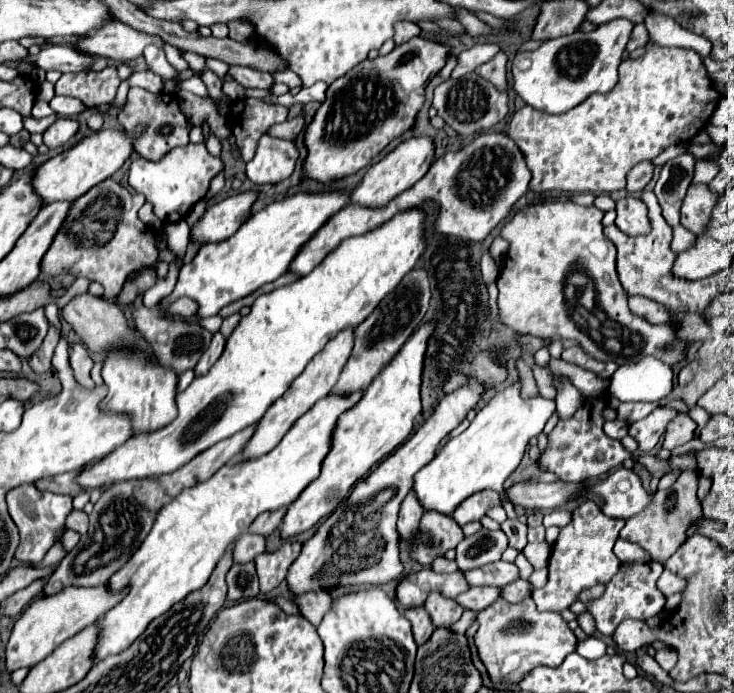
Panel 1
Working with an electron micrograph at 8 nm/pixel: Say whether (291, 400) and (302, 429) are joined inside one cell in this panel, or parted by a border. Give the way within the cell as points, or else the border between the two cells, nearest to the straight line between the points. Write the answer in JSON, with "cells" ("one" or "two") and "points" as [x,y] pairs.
{"cells":"two","points":[[238,461],[255,459],[272,451],[300,417],[303,417],[320,399],[331,394]]}

